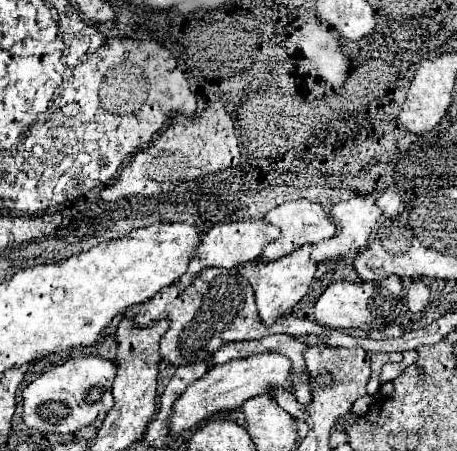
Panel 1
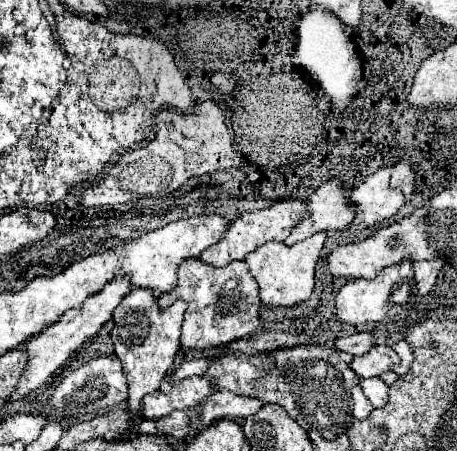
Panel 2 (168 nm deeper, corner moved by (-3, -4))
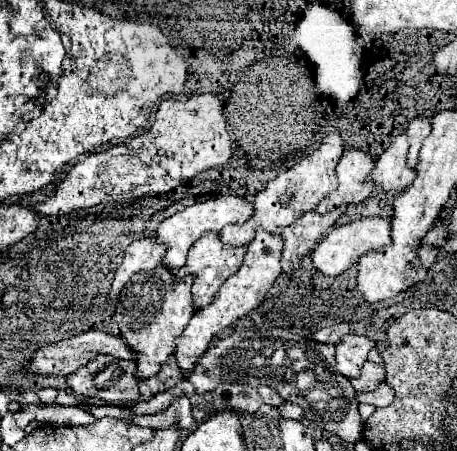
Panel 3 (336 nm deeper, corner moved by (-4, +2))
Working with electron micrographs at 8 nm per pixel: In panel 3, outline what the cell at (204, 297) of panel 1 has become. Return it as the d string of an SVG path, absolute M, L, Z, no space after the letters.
M206 234L202 236L198 242L192 244L192 248L188 250L188 258L184 264L184 274L194 276L194 284L192 284L192 300L194 300L194 308L202 310L206 308L210 302L214 302L214 296L218 294L218 288L222 286L222 282L226 282L226 276L234 274L240 266L242 260L246 256L246 246L224 246L220 242L220 234Z

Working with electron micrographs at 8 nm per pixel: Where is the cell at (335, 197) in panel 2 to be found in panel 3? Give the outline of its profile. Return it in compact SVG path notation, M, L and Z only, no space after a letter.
M348 150L342 154L336 166L336 176L340 180L338 188L328 194L316 208L318 214L330 212L340 206L360 204L364 202L372 190L374 184L370 184L370 170L374 168L374 162L370 156L366 156L362 150Z

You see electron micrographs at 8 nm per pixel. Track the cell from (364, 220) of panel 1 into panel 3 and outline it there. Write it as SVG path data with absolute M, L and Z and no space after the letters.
M400 134L376 160L376 166L370 172L370 180L378 188L382 188L382 192L406 190L408 184L412 184L416 174L414 170L406 168L406 152L408 152L408 140L406 134Z

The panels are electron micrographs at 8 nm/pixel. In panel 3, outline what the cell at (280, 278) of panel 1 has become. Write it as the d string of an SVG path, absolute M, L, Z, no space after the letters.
M344 208L326 212L326 214L306 212L296 222L282 228L282 232L280 232L280 236L284 240L282 274L292 274L296 270L296 266L300 266L300 260L304 256L310 256L310 252L328 234L328 230L336 224L336 220L342 212L344 212Z

